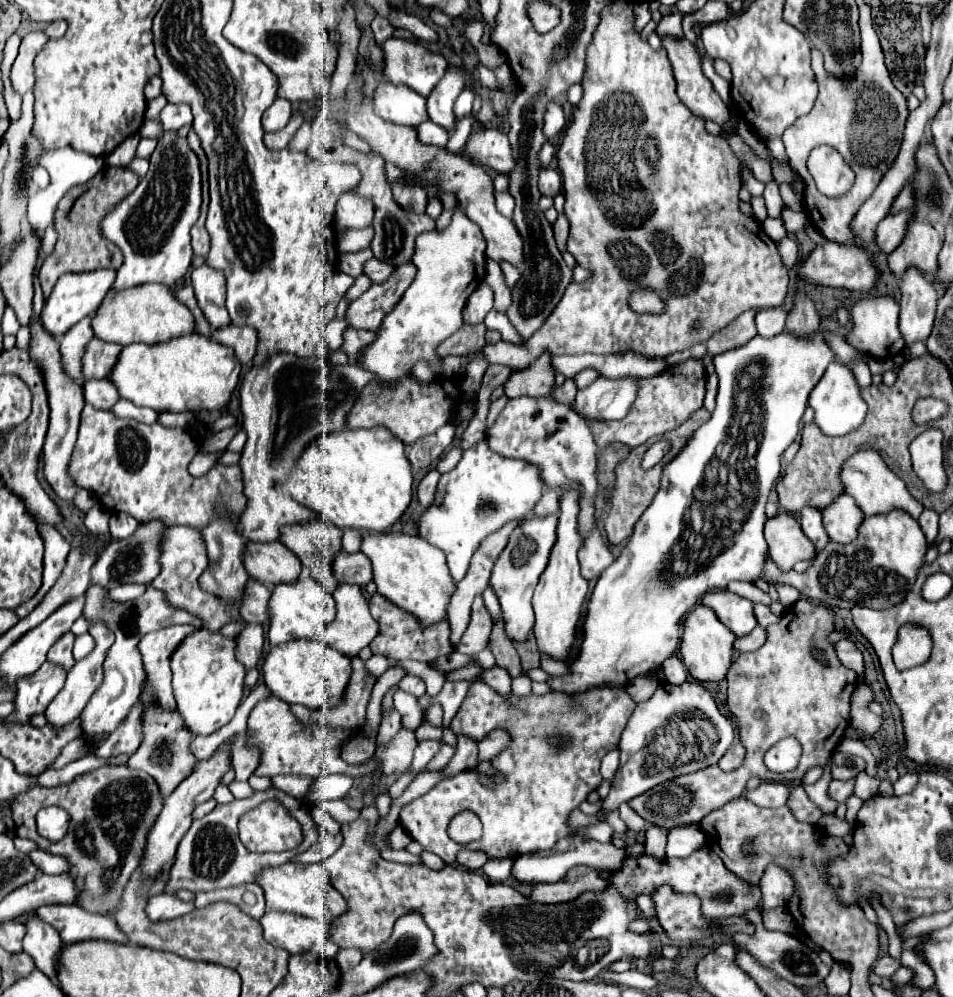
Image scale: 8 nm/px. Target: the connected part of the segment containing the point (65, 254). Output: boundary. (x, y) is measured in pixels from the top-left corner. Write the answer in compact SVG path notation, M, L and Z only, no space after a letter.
M106 167L100 173L96 173L86 185L72 187L64 199L58 205L54 227L58 231L58 243L44 261L38 279L44 289L44 295L48 295L64 273L80 273L80 271L98 271L98 269L114 269L124 261L122 251L112 243L106 241L106 237L100 233L100 221L110 213L126 195L130 195L138 185L138 177L132 171L126 171L124 167Z

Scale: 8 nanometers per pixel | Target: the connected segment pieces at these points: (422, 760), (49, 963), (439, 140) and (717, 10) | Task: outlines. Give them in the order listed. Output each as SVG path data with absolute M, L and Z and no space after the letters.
M420 741L414 751L410 773L420 773L422 769L426 769L426 765L430 763L430 759L436 755L438 749L440 749L440 741Z
M30 915L24 921L26 935L24 935L24 951L34 959L36 967L46 973L52 981L56 981L56 965L58 955L62 949L62 939L54 927L38 919L38 915Z
M428 120L417 127L417 136L422 143L436 143L437 147L445 147L449 133L439 125Z
M708 1L700 11L692 15L684 15L684 33L686 39L696 45L696 33L694 33L694 23L716 23L728 17L728 3L722 1Z

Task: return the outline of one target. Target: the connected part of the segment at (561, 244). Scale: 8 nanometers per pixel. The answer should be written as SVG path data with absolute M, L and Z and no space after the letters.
M558 215L554 223L554 235L560 251L566 251L566 239L568 239L568 219L564 215Z

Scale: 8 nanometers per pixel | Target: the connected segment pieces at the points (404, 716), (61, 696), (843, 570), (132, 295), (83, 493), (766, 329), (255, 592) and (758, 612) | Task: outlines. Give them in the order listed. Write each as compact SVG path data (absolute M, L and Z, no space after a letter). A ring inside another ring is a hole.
M398 689L393 695L394 707L401 715L401 723L415 731L422 723L422 711L416 697ZM410 699L410 703L406 701Z
M98 623L98 627L90 627L90 635L94 637L96 647L94 647L92 653L88 653L84 659L80 659L80 661L74 663L74 667L68 671L66 685L62 687L62 691L52 699L50 707L46 709L46 719L48 719L52 725L56 725L56 727L68 725L74 717L78 717L78 715L82 713L84 705L88 703L90 695L92 695L92 693L98 689L98 685L102 683L102 675L104 675L104 671L102 671L102 663L104 663L104 659L106 659L108 649L110 649L112 643L114 643L114 635L112 635L110 631L106 631L100 623Z
M890 511L874 517L866 517L858 527L856 541L848 545L828 543L816 557L814 565L804 573L782 573L774 567L770 554L766 556L766 573L780 583L796 587L802 595L826 603L826 607L852 609L854 605L886 609L900 603L914 585L916 573L924 563L926 537L918 521L910 519L906 511Z
M144 283L136 287L128 287L116 291L110 287L108 295L104 297L102 305L94 313L90 327L94 337L110 343L130 345L130 343L164 343L172 337L192 333L194 319L186 305L174 299L172 291L160 283Z
M80 489L78 493L76 493L76 497L74 497L74 505L80 509L80 511L88 511L88 509L92 509L92 505L96 503L96 499L94 499L94 495L90 493L90 491L86 491L86 489Z
M782 307L760 309L756 313L756 331L758 331L758 335L764 337L764 339L780 335L784 331L786 317L788 317L788 311L784 311Z
M248 579L246 587L244 587L244 597L242 597L242 607L240 607L240 615L244 621L248 623L266 623L268 615L266 615L266 603L270 597L270 589L262 583L258 583L256 579Z
M756 603L754 605L754 615L756 615L760 627L768 627L768 625L772 625L772 623L778 621L778 617L772 615L772 611L766 605L762 605L762 603Z

